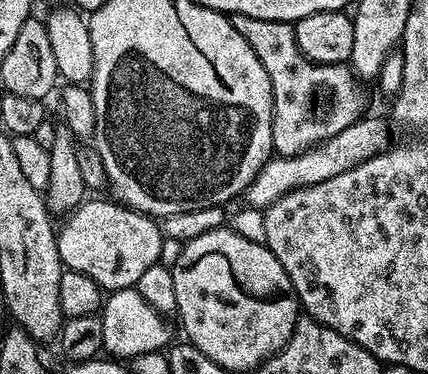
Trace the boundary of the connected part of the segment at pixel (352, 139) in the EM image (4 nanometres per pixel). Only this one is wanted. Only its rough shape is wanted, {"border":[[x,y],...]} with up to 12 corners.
{"border":[[355,120],[293,156],[273,155],[243,194],[269,208],[385,151],[387,122]]}

